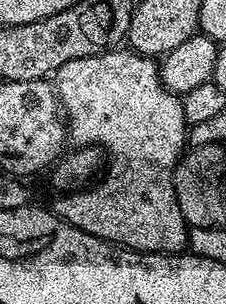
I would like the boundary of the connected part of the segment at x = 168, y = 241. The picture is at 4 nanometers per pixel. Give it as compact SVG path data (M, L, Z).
M109 48L99 54L90 54L87 58L71 60L57 69L55 75L55 89L60 109L67 115L67 134L73 138L78 147L98 147L107 155L107 170L109 175L98 184L94 190L91 188L82 189L80 192L70 193L68 196L61 196L55 205L55 213L64 222L70 222L75 228L87 232L91 236L101 238L104 242L111 242L114 246L120 246L126 250L137 250L141 254L179 254L189 245L190 227L186 225L184 216L180 214L177 206L176 196L173 194L173 173L187 150L187 123L183 116L183 104L181 98L172 94L161 82L159 66L152 58L145 54L137 54L128 48Z

